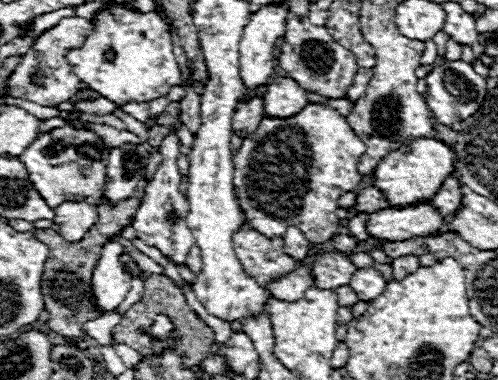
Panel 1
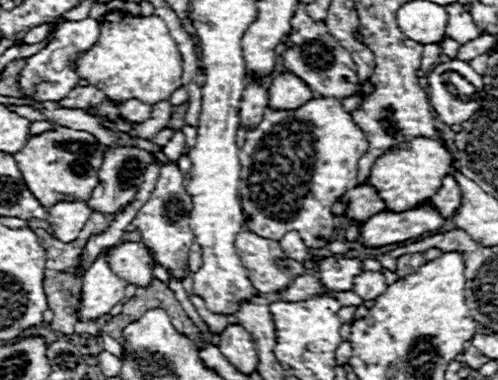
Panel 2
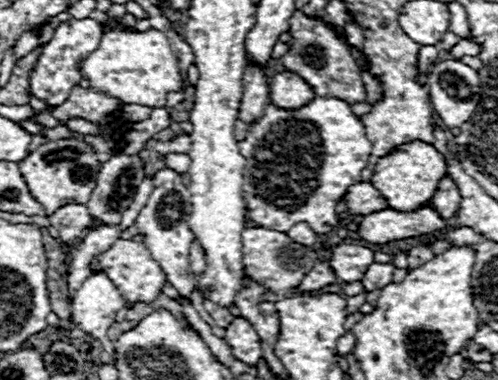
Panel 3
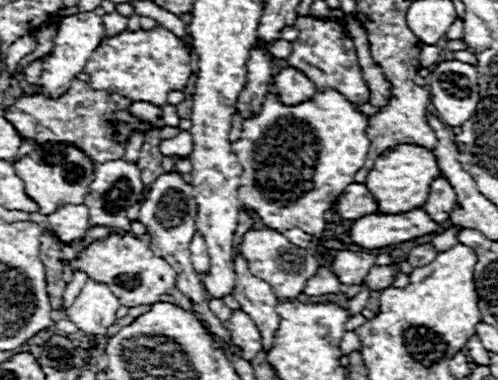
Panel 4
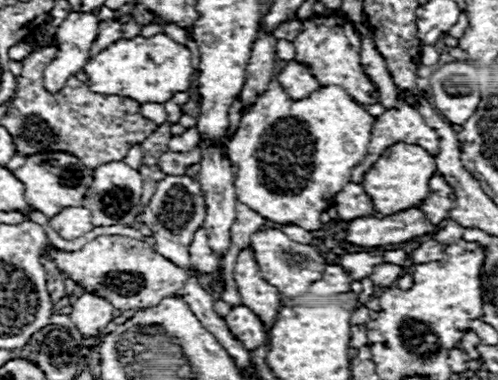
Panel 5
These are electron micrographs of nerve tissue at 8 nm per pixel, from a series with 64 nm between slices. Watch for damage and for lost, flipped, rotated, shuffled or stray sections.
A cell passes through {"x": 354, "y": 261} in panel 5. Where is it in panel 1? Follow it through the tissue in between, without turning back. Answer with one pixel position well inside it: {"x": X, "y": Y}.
{"x": 332, "y": 270}

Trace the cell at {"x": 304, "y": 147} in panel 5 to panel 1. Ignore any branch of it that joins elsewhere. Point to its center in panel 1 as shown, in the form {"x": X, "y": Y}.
{"x": 293, "y": 171}

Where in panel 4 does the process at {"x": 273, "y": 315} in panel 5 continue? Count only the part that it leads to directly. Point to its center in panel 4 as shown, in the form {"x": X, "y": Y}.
{"x": 255, "y": 297}

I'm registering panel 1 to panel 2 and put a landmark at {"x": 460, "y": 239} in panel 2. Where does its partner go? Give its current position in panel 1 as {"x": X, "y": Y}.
{"x": 459, "y": 241}

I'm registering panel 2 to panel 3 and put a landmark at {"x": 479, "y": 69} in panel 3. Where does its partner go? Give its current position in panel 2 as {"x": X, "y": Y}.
{"x": 481, "y": 70}

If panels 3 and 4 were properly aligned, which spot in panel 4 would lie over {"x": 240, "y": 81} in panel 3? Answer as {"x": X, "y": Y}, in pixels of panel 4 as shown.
{"x": 241, "y": 79}

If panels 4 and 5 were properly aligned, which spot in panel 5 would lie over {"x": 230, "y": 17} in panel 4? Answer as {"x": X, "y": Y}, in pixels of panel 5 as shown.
{"x": 231, "y": 18}

